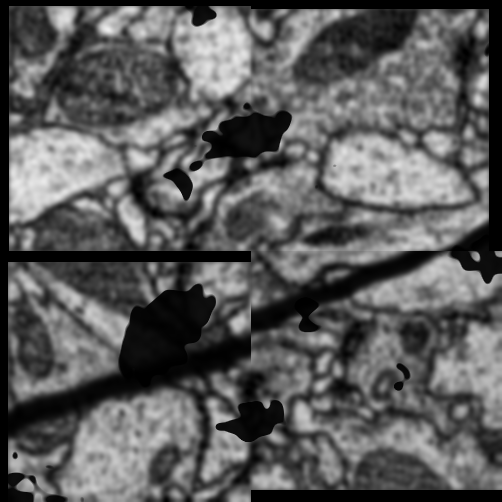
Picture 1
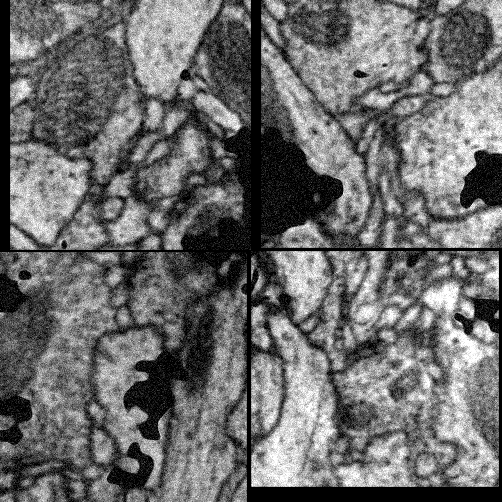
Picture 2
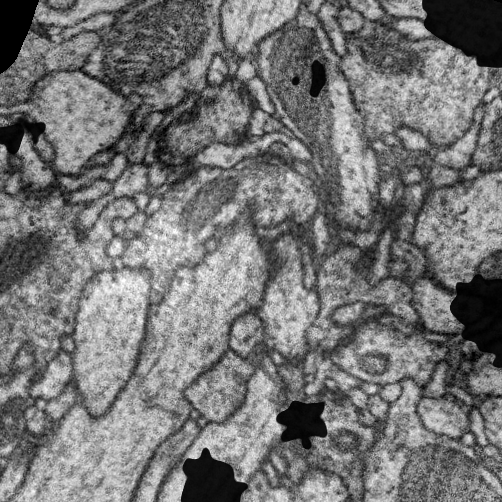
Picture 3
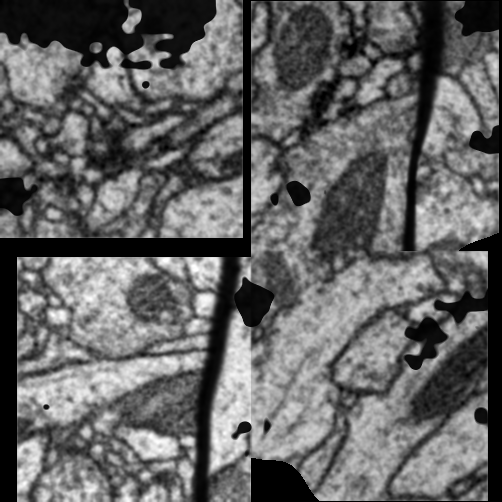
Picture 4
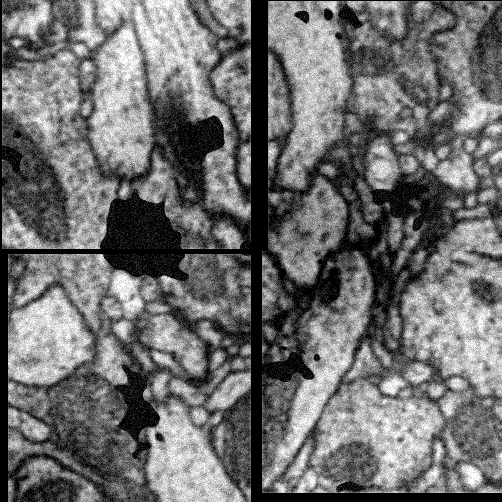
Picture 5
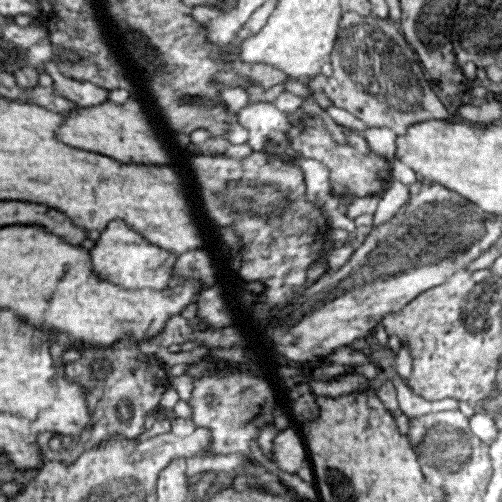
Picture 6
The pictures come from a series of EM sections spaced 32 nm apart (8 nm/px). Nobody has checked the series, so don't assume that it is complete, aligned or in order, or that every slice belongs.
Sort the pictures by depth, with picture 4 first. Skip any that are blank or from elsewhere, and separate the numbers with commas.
4, 5, 2, 1, 6, 3

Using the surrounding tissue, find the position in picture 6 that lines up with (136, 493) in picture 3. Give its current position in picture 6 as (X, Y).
(4, 204)

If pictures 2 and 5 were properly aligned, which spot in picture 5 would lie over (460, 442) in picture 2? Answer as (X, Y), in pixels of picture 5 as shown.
(456, 29)

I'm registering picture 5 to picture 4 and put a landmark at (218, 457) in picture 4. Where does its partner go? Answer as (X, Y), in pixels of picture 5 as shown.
(159, 458)

